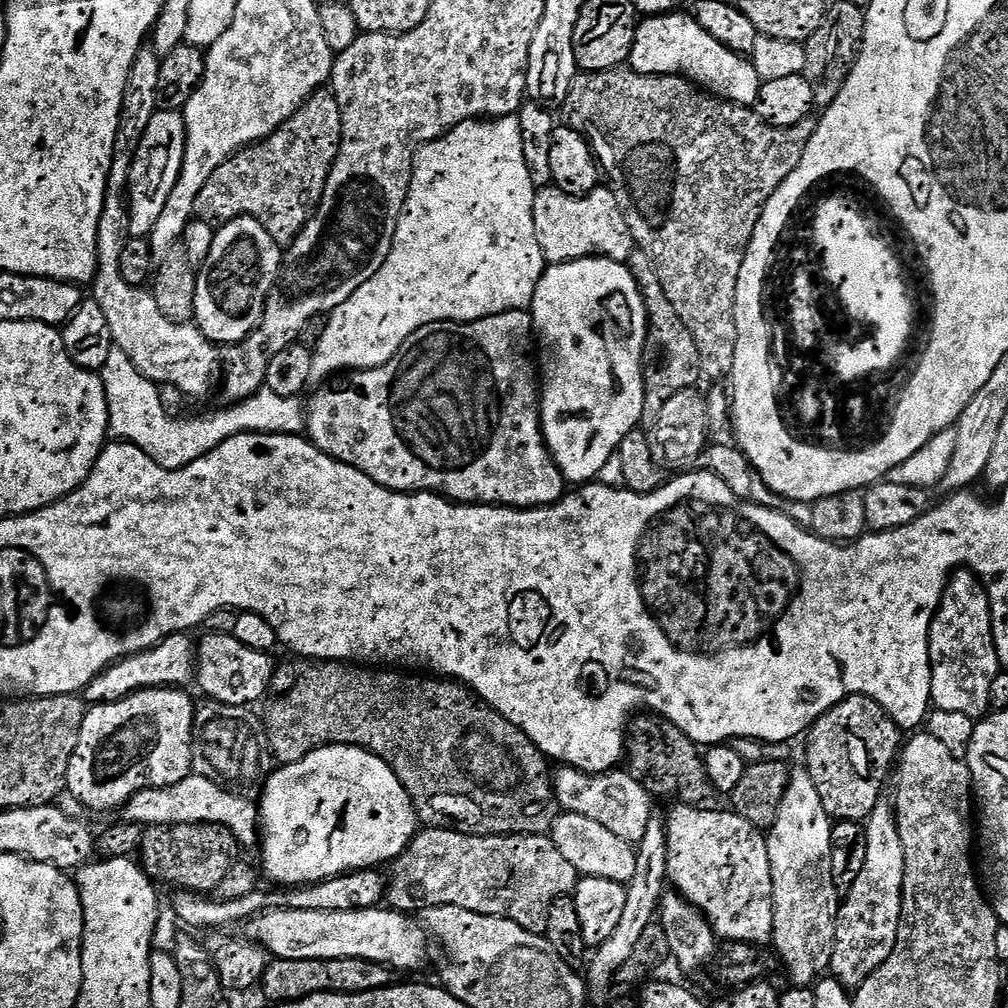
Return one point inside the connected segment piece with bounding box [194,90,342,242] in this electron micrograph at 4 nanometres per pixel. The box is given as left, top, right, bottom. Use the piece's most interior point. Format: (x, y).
(278, 181)

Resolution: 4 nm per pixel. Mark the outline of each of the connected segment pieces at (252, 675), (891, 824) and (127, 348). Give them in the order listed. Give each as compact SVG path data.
M224 630L209 631L209 636L204 636L194 648L194 680L195 683L200 683L202 691L208 695L209 701L218 704L229 704L230 706L245 706L255 705L255 700L260 700L265 695L269 695L272 686L272 675L276 669L276 664L273 657L266 652L258 650L250 650L250 646L242 646L242 642L238 642L238 638L229 634Z
M881 802L874 806L874 810L867 818L866 827L866 862L863 863L862 872L851 889L843 897L840 912L836 915L836 937L832 943L831 975L839 980L845 988L855 990L860 983L882 966L886 958L896 945L898 930L900 929L900 915L902 914L902 902L904 901L904 867L906 858L902 850L902 838L898 834L896 825L896 809L891 803Z
M145 46L138 50L138 58L134 58L134 66L128 75L128 89L124 95L124 105L120 115L120 133L114 146L114 158L108 175L108 189L102 206L102 218L98 222L98 262L96 263L96 277L90 285L91 299L102 306L102 314L106 314L106 323L110 325L110 334L115 347L120 348L122 353L146 376L159 386L169 384L180 392L189 392L192 396L204 396L212 388L212 379L218 376L218 348L212 341L204 337L195 323L175 324L158 310L158 302L154 299L151 291L143 287L126 282L122 278L120 259L122 258L122 246L130 238L128 235L128 213L130 211L128 194L128 172L132 168L132 160L136 157L136 146L140 143L142 134L146 134L146 126L150 126L150 118L158 111L158 74L160 73L161 57L156 49Z

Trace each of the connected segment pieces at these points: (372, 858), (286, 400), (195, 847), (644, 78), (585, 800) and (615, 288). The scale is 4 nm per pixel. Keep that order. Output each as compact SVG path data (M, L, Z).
M328 744L324 748L316 748L298 762L275 770L277 772L273 776L271 773L263 781L264 793L258 797L259 827L262 829L262 839L258 844L259 867L263 879L273 880L276 883L273 885L316 884L319 880L329 880L346 872L387 865L405 852L418 831L416 808L402 782L398 782L394 770L390 770L382 758L365 748Z
M266 386L260 388L250 398L237 401L234 405L224 406L222 410L216 410L210 414L204 415L196 428L192 424L181 424L176 418L171 418L168 414L160 422L160 437L154 440L154 455L152 460L157 461L163 468L169 469L172 462L166 457L172 442L176 442L176 461L177 465L184 465L189 460L197 460L204 457L210 450L216 449L224 441L237 436L239 433L246 432L264 432L264 433L282 433L284 435L299 435L307 425L306 408L299 397L275 394Z
M174 824L169 827L148 826L140 842L138 860L153 881L177 884L180 890L213 893L238 860L238 843L230 829L216 824Z
M621 66L611 68L605 72L580 72L570 86L568 97L562 105L564 111L563 123L581 132L588 138L593 152L603 175L606 177L607 187L612 189L614 198L618 198L618 206L626 218L626 226L630 230L635 247L645 252L650 262L656 267L656 273L660 279L662 290L666 290L666 298L670 298L670 306L678 310L678 318L686 322L686 330L694 338L694 342L700 351L703 361L702 368L705 373L712 376L720 376L731 373L734 366L734 350L736 349L736 287L740 284L740 271L744 268L744 255L748 252L748 243L757 235L756 227L760 221L762 210L766 202L801 167L802 154L806 154L806 146L810 138L814 138L818 120L815 115L810 115L802 122L798 122L789 128L775 128L760 118L751 107L742 104L730 104L727 100L719 99L703 90L683 76L651 76L650 74L638 74L631 67Z
M567 766L557 769L552 778L552 788L564 812L582 814L582 818L590 818L601 826L606 826L610 834L618 834L618 838L622 838L626 843L639 845L646 834L646 826L650 826L650 818L654 815L654 797L632 777L631 772L579 772L577 768Z
M603 258L587 260L566 260L562 264L545 267L542 278L534 290L534 298L530 305L532 326L535 339L538 341L538 368L542 373L543 388L540 394L540 425L544 428L544 440L548 450L556 459L556 465L565 481L572 486L583 486L595 481L606 465L610 456L618 452L620 444L629 434L637 431L640 419L646 416L644 410L644 340L648 336L648 315L644 306L644 295L632 276L632 270L627 263Z

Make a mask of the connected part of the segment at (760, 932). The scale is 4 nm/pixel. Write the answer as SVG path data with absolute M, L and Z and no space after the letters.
M681 803L675 807L666 816L671 887L704 916L721 941L771 945L774 906L765 833L731 810L711 812L708 806Z

